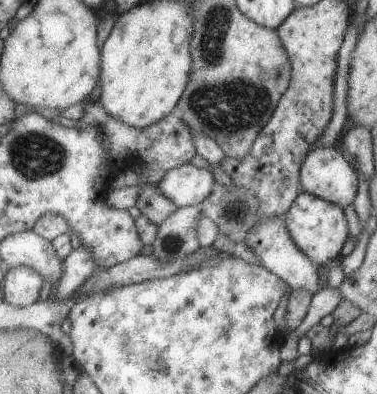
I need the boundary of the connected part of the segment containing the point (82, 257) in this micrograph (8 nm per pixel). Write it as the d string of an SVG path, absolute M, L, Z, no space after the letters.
M79 246L72 249L63 260L63 275L57 285L56 298L60 302L67 300L96 271L96 261L88 247Z

